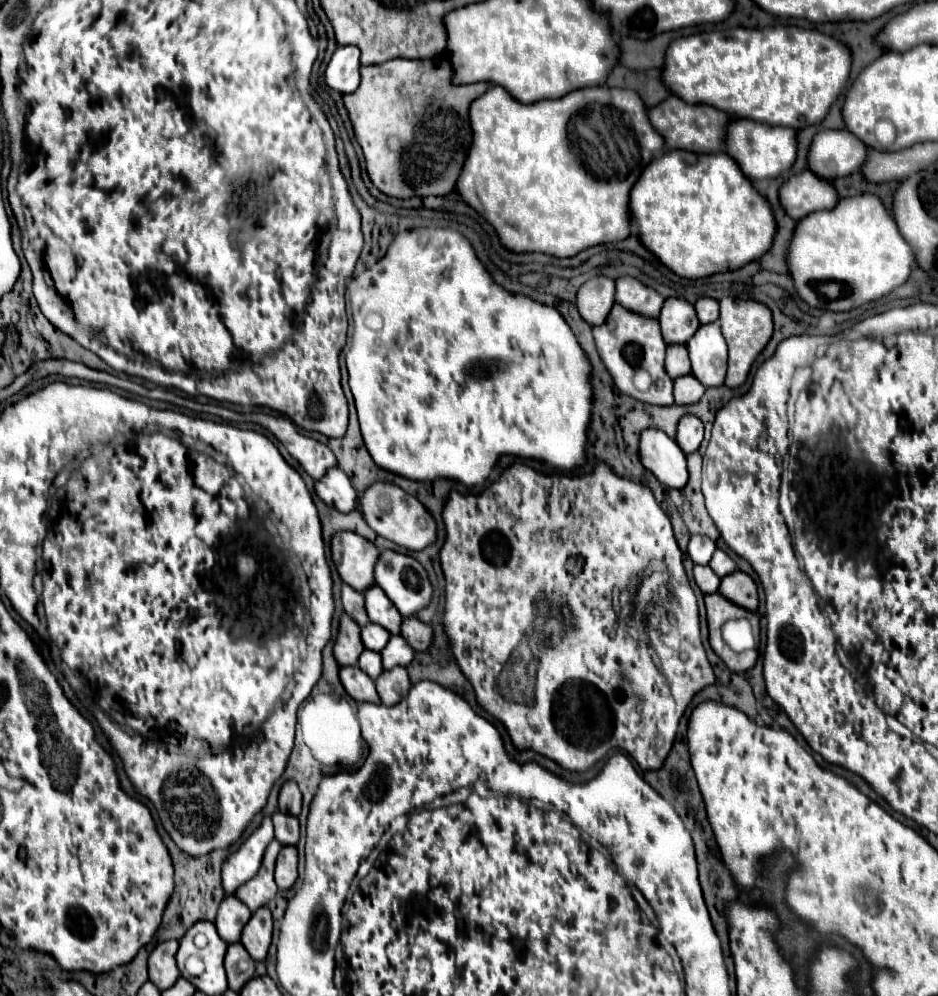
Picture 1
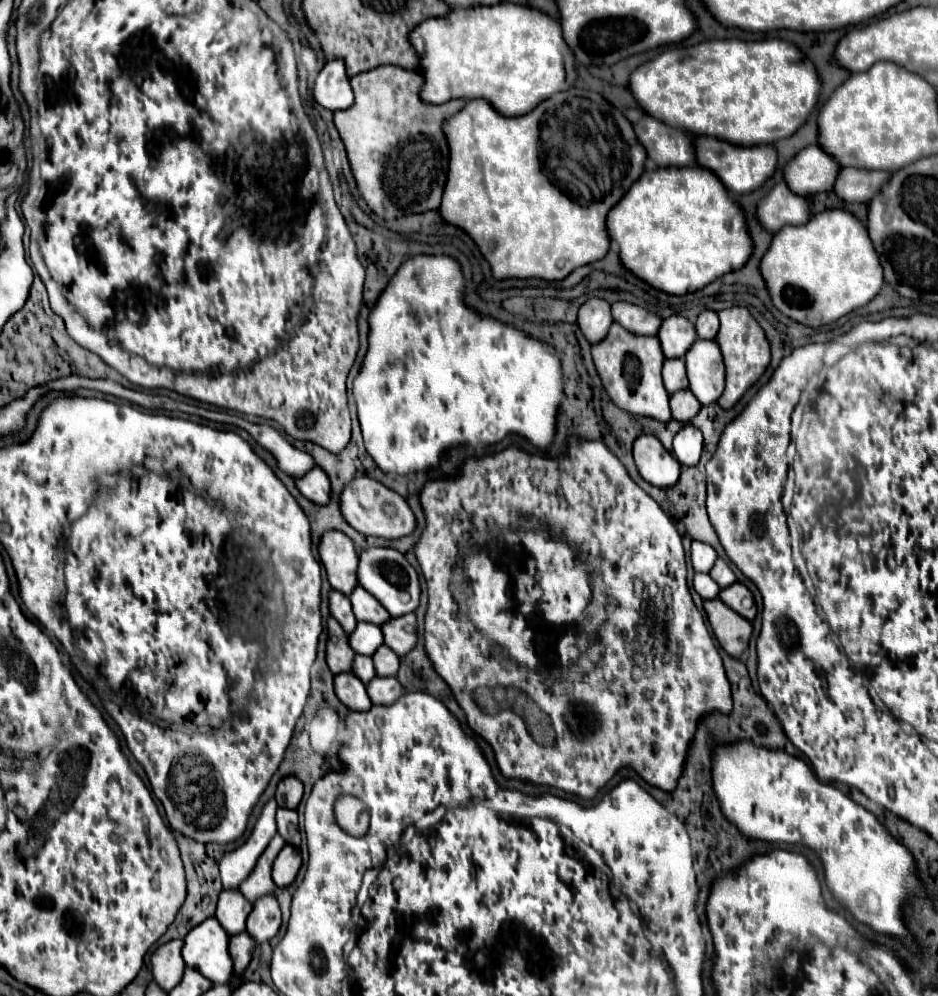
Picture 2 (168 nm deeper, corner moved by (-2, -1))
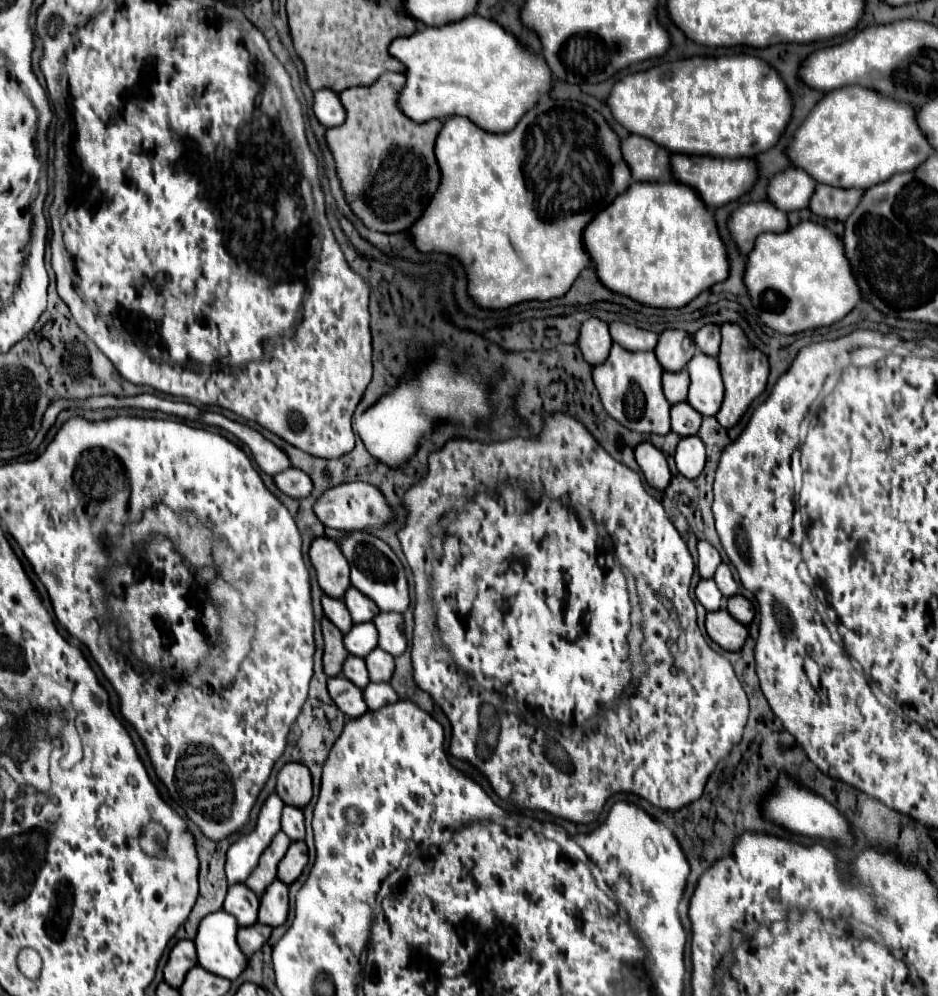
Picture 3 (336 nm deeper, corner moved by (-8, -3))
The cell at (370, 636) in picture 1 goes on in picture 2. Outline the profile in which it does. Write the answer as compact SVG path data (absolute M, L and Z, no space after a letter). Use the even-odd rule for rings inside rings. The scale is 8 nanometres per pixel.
M357 623L355 631L349 635L349 645L355 653L373 655L373 651L383 645L383 633L377 625L371 623Z

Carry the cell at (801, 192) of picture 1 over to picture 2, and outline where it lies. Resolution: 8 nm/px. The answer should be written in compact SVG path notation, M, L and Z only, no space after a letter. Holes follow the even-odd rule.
M777 183L757 203L757 221L769 233L775 233L785 225L803 225L809 217L811 215L805 197L791 193L785 183Z

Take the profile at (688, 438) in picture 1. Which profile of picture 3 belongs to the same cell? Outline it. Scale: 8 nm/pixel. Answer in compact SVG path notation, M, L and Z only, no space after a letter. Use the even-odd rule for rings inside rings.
M697 435L681 437L675 453L675 463L681 475L695 479L705 467L705 445Z

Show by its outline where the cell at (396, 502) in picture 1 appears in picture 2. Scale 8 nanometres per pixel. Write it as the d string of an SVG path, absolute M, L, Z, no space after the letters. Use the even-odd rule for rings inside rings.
M357 477L349 481L339 495L339 507L341 507L343 519L363 535L399 539L399 537L413 533L415 529L415 517L407 501L371 477Z

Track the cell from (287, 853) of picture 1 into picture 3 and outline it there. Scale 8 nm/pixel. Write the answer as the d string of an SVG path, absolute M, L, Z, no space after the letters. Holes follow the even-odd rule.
M293 841L291 847L287 849L285 857L279 863L277 879L283 881L285 885L291 885L303 873L307 861L309 859L307 859L307 845L305 845L305 841Z

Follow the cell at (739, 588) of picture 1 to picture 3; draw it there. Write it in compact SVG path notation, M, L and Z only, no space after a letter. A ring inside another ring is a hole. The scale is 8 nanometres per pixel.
M733 595L733 597L729 597L729 601L727 601L727 611L729 611L737 621L741 621L743 625L749 625L749 623L753 621L753 617L755 617L755 611L753 611L751 601L749 601L747 597L743 597L743 595Z

